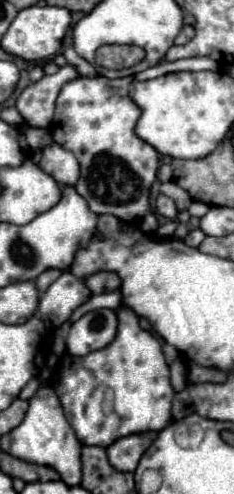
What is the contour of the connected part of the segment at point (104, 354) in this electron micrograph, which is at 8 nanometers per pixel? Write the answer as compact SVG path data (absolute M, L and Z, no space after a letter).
M121 306L117 310L117 338L103 350L87 356L65 354L55 378L55 392L65 416L81 444L107 448L117 438L163 430L171 422L173 388L169 384L169 366L161 342L139 326L139 316Z

